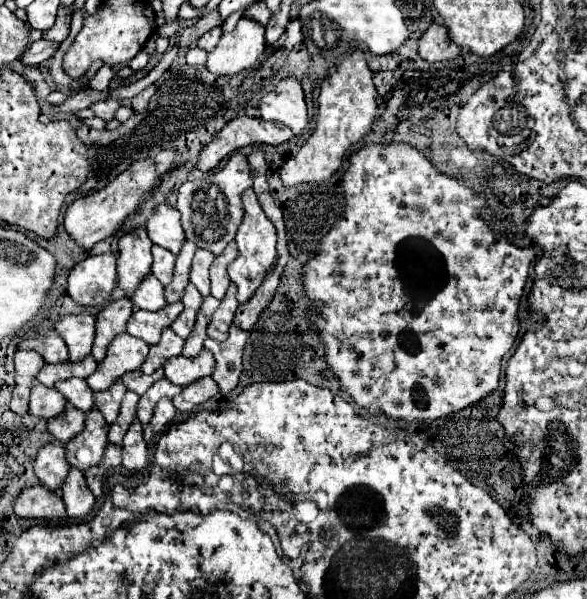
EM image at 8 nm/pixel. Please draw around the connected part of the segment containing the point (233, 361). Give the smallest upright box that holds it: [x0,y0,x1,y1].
[204,326,248,396]

